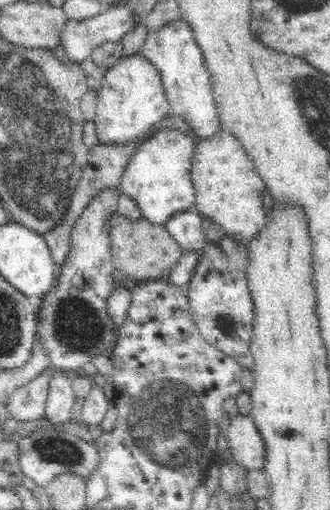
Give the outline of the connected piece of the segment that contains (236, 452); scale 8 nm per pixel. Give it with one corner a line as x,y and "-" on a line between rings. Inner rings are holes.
238,413
232,416
226,437
231,455
236,458
236,461
244,464
246,469
264,468
266,443
250,414

